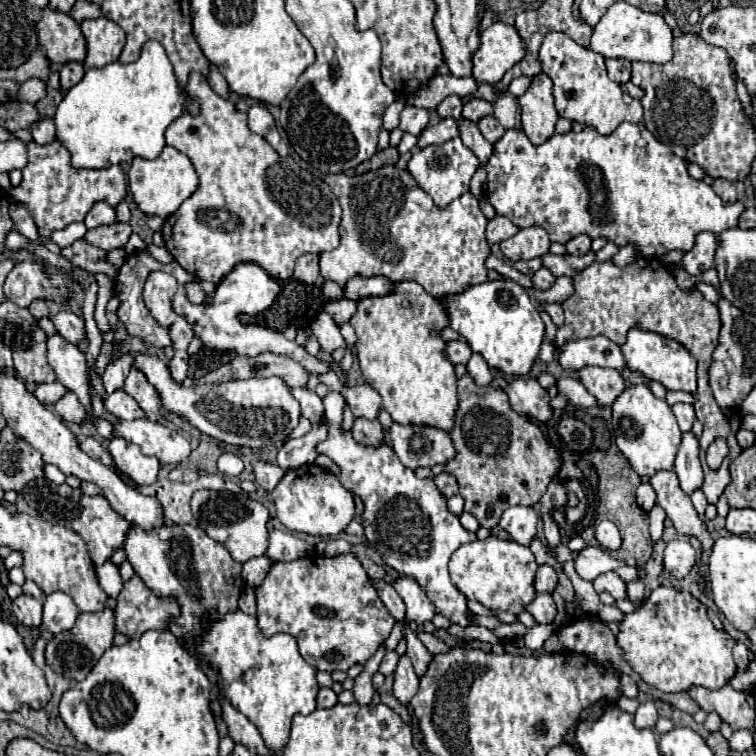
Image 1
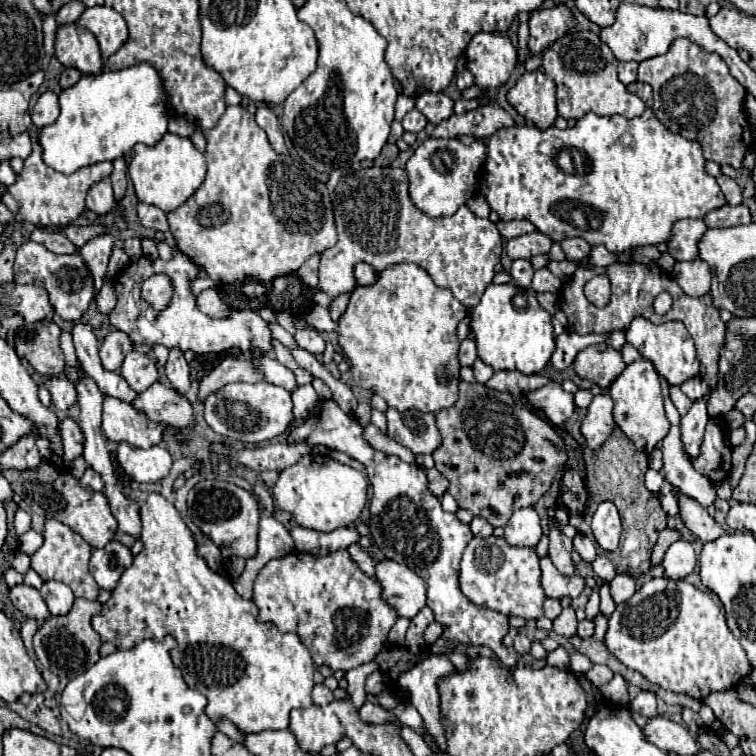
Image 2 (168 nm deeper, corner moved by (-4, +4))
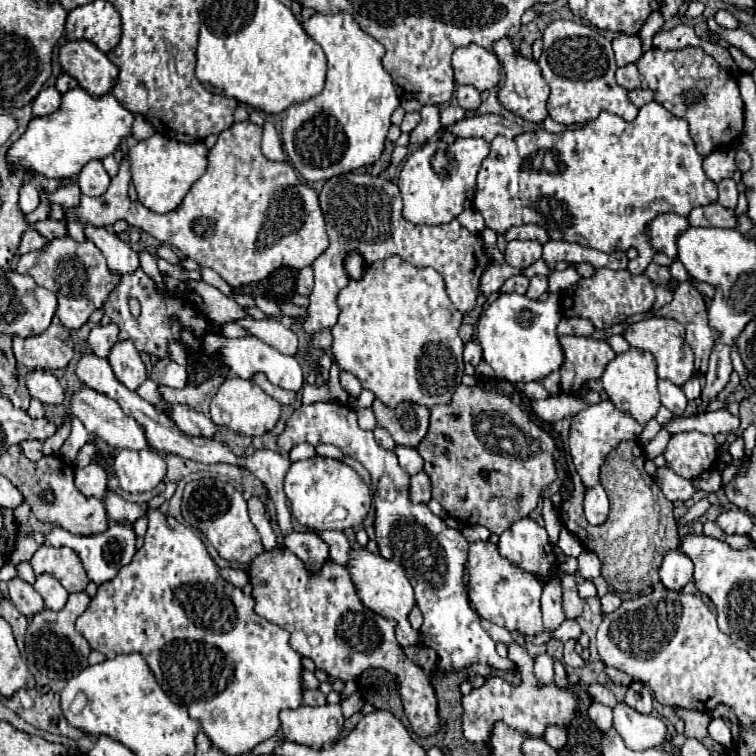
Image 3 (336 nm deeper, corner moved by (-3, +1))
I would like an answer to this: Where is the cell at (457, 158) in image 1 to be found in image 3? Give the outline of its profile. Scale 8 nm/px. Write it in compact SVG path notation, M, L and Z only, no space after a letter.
M457 138L453 144L431 140L419 146L405 160L397 180L403 198L403 216L413 224L429 226L447 224L457 218L465 208L471 206L477 190L477 174L487 154L489 142L481 138Z

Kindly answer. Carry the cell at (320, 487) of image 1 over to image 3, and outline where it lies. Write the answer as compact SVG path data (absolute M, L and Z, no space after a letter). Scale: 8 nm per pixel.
M313 456L293 462L285 476L283 488L291 504L291 514L301 526L313 532L347 530L359 526L371 508L371 488L353 468L333 458Z

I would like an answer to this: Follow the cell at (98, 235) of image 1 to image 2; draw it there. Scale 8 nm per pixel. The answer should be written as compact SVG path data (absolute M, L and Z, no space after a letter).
M66 225L66 227L62 227L62 233L70 239L70 243L74 243L74 245L80 249L80 247L82 247L86 241L90 241L92 237L96 237L96 235L100 235L100 233L106 233L106 229L100 227L100 225L88 225L88 227Z

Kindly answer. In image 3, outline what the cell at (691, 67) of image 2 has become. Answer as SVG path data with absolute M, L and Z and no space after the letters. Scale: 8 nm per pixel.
M691 46L677 52L651 48L639 58L637 68L643 89L653 90L655 100L663 108L667 108L675 118L689 122L689 132L701 156L735 146L735 138L743 130L743 102L739 96L739 86L737 80L709 54Z

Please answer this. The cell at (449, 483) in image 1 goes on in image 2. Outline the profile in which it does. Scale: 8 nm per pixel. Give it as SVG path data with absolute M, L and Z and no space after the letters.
M426 469L426 479L428 479L428 489L436 497L442 497L446 491L446 477L438 473L438 469Z

